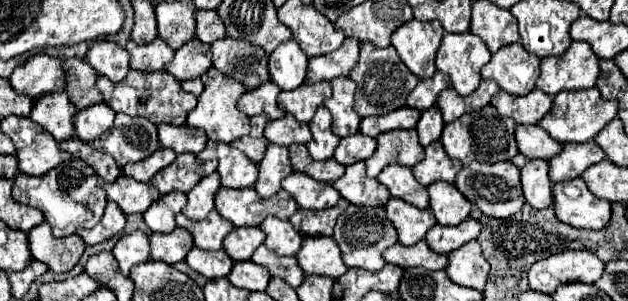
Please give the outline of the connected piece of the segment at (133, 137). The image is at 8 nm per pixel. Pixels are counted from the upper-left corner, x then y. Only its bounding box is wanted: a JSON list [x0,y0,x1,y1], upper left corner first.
[102,114,158,168]

